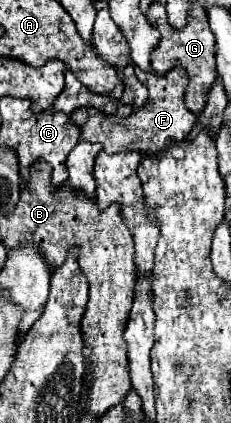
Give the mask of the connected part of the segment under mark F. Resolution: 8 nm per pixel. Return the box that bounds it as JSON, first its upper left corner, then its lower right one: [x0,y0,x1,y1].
[71,67,197,153]

